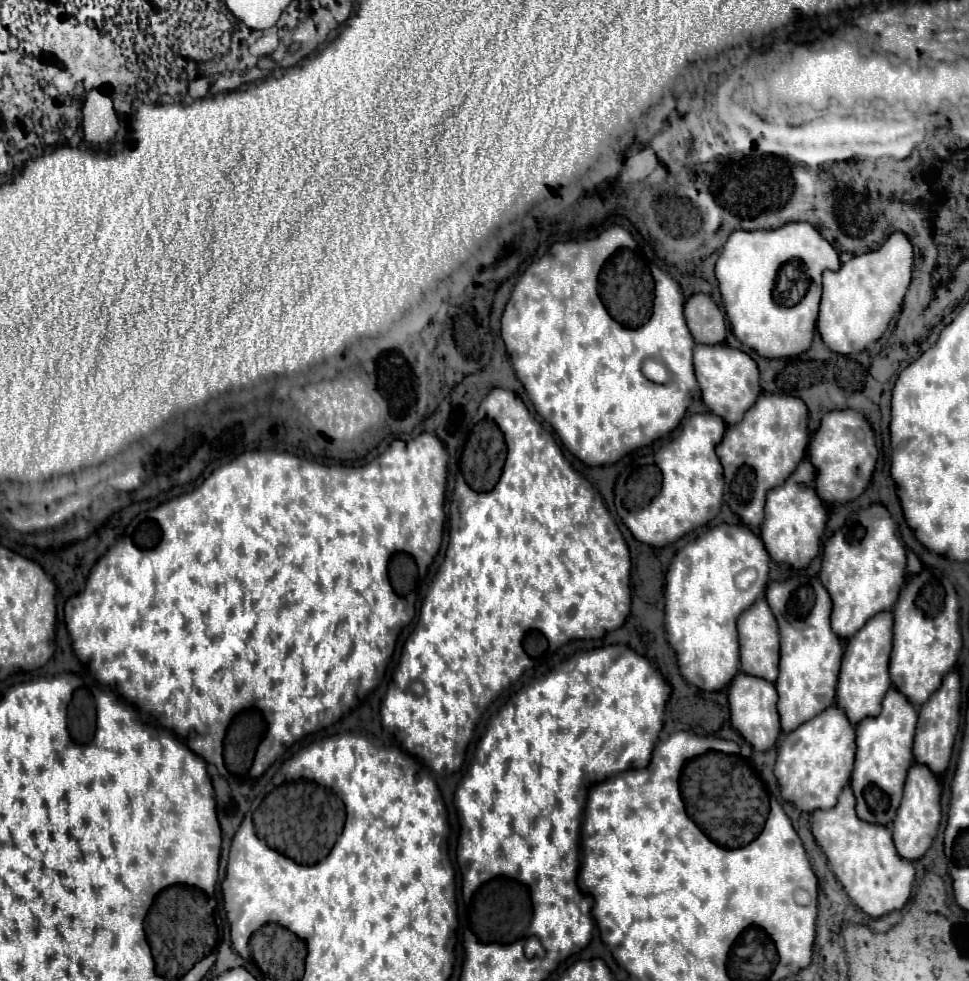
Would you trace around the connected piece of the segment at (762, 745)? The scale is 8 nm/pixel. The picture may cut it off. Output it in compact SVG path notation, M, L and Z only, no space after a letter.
M738 672L728 686L728 698L730 698L732 726L754 746L754 750L762 752L762 750L772 748L782 734L780 716L776 710L776 700L778 700L776 686L764 678L750 676L746 672Z

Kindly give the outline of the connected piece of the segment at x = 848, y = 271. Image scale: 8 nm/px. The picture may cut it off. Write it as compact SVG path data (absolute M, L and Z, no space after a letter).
M894 232L878 250L850 258L840 270L826 270L818 316L818 332L826 346L840 354L864 350L888 328L892 316L902 306L912 278L914 250L904 232Z

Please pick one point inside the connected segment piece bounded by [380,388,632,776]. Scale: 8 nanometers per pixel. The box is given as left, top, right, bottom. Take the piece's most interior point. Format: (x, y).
(541, 552)

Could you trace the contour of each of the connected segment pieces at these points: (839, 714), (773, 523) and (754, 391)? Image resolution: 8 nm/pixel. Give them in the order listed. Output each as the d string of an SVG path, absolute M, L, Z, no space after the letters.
M832 704L812 720L800 724L796 730L784 734L774 774L780 782L782 796L804 812L818 808L832 808L848 784L856 754L856 726L848 720L846 712Z
M802 458L798 470L788 476L782 486L770 490L766 498L766 520L760 528L766 550L770 550L772 560L786 562L794 568L804 568L820 550L820 536L824 534L828 522L828 506L816 494L816 468L808 458Z
M696 344L694 370L696 370L696 378L698 378L698 386L700 386L704 404L714 414L724 418L724 422L730 426L734 422L742 420L744 412L756 402L756 398L762 392L760 374L758 374L758 366L756 366L754 358L742 350L730 348L726 344L714 344L714 346Z

